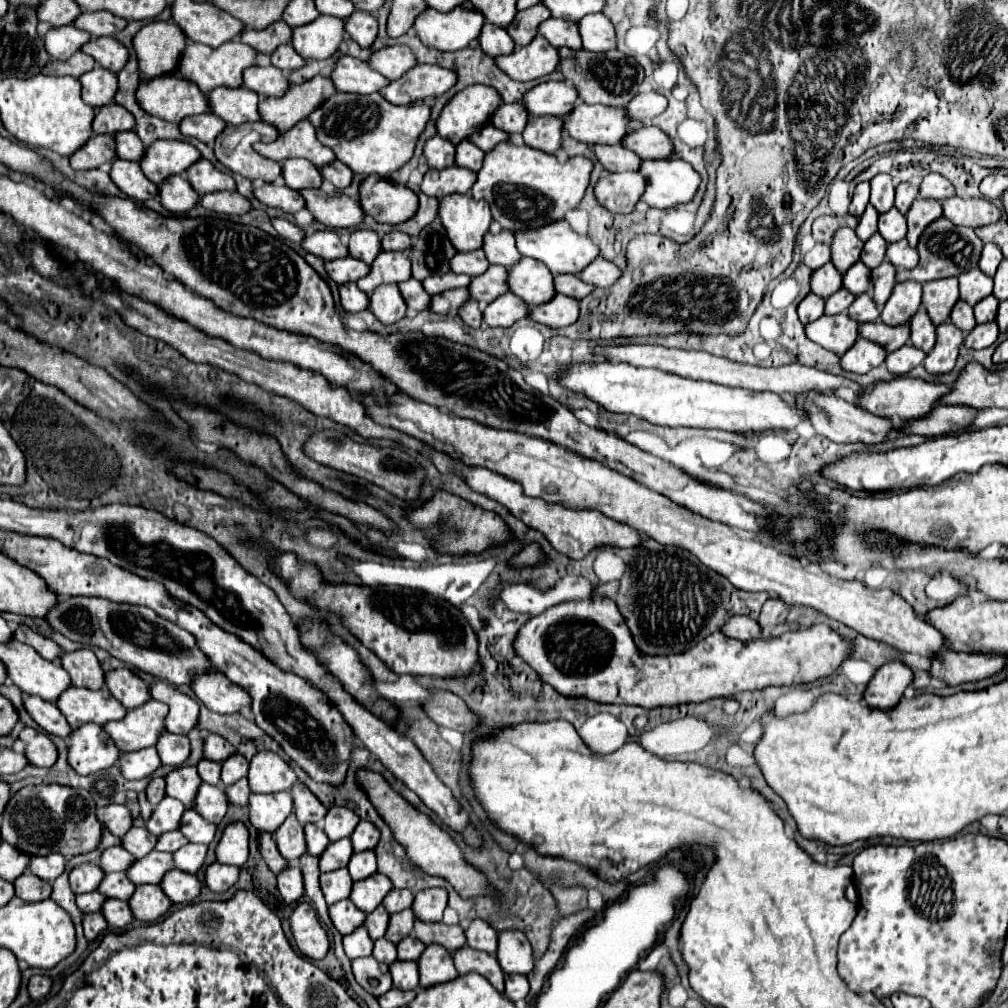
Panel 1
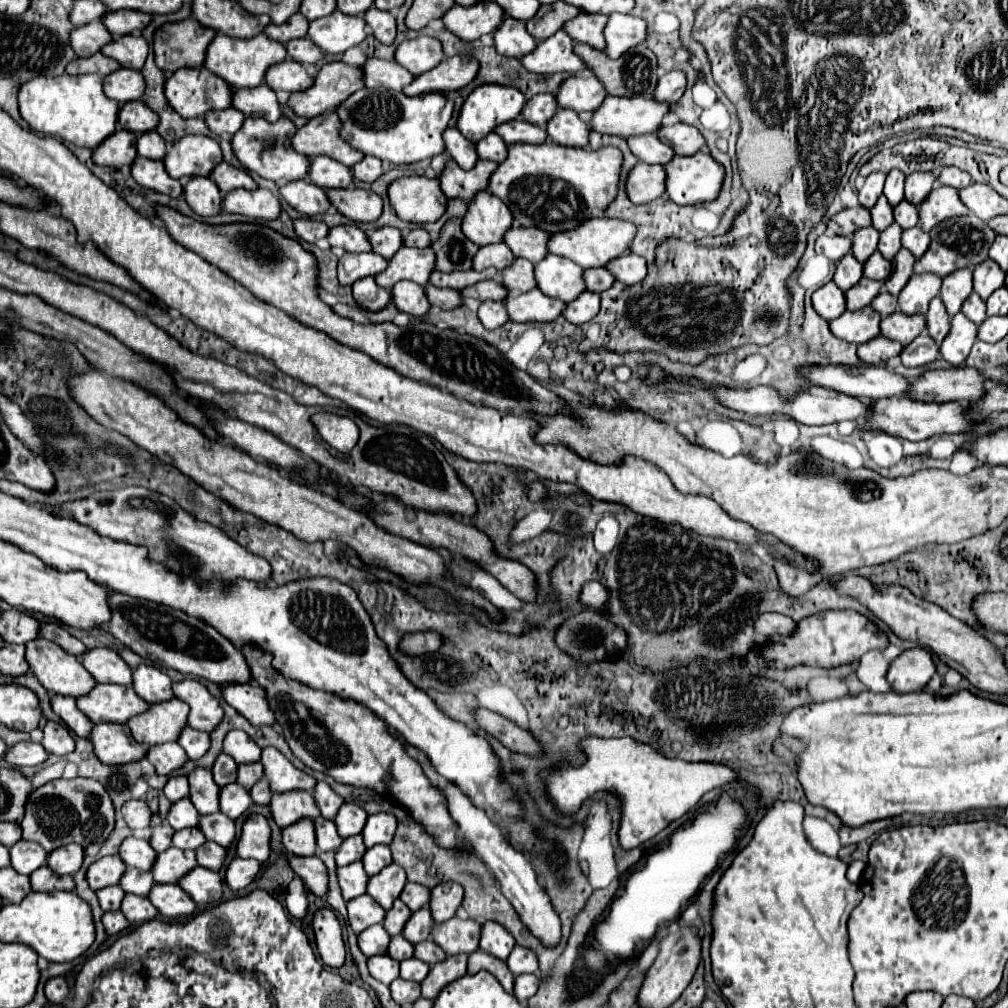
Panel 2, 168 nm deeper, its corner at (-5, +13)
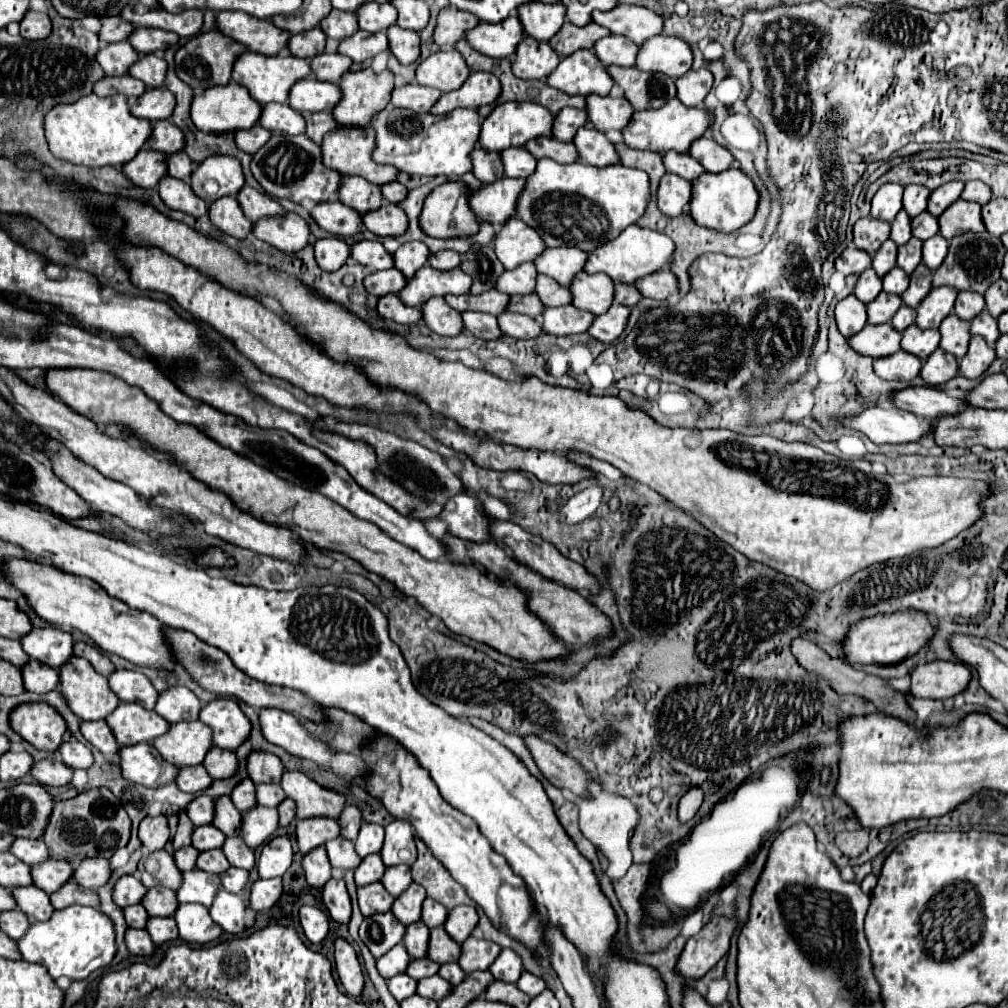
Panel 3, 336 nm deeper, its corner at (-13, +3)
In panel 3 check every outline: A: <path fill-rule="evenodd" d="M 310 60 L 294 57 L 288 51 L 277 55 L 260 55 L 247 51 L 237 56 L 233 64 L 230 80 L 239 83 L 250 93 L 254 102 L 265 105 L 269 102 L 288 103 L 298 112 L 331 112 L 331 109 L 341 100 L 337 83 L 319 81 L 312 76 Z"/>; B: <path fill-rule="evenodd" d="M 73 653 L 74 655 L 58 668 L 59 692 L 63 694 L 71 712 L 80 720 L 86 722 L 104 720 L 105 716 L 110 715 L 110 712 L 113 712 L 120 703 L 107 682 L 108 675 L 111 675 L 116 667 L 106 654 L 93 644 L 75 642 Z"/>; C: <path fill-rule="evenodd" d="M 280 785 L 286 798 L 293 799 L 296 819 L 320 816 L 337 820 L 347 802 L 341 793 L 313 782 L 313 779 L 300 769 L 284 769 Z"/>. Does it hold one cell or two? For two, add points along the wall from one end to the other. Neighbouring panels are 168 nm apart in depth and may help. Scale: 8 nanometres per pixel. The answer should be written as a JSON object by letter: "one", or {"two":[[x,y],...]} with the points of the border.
{"A":{"two":[[311,76],[301,78],[289,89],[287,95],[288,102]]},"B":{"two":[[74,654],[82,656],[100,674],[106,677]]},"C":"one"}

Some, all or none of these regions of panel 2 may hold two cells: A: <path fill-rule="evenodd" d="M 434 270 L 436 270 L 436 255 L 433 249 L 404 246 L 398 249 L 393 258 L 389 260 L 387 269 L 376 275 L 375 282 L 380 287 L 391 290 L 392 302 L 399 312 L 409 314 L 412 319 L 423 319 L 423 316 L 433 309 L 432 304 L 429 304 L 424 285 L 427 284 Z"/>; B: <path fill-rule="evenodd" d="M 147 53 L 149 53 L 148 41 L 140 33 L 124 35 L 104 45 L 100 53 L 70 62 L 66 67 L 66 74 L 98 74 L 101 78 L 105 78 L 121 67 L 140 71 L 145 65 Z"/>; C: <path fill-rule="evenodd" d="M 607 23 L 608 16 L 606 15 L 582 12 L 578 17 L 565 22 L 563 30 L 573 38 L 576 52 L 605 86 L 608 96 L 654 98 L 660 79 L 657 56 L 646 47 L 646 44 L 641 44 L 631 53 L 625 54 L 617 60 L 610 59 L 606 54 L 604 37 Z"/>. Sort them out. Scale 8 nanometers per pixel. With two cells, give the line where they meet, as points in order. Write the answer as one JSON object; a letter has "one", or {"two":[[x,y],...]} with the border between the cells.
{"A":{"two":[[423,286],[412,280],[404,279],[399,280],[390,289]]},"B":{"two":[[100,52],[113,58],[121,66]]},"C":{"two":[[575,44],[586,43],[605,52]]}}

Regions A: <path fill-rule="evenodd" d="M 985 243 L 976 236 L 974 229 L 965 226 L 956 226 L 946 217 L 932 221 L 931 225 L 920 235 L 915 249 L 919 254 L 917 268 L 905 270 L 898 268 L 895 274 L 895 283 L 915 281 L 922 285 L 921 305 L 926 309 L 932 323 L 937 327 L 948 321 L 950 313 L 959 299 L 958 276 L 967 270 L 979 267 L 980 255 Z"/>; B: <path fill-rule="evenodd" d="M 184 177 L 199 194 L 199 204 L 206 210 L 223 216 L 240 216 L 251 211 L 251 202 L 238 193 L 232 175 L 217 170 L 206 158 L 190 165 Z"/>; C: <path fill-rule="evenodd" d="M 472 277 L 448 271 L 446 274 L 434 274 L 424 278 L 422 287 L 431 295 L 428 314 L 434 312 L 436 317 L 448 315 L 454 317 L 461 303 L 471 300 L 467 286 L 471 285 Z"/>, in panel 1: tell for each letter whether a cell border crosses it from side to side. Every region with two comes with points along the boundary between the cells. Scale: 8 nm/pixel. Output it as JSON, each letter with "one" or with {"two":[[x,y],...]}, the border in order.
{"A":{"two":[[956,277],[942,277],[924,281],[921,284]]},"B":{"two":[[235,190],[223,189],[199,196]]},"C":{"two":[[466,288],[450,288],[431,296]]}}

